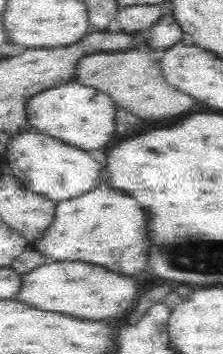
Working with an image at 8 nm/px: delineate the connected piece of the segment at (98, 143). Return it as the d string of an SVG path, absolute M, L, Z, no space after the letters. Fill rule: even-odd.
M71 79L32 95L24 105L24 113L26 121L34 127L33 131L40 131L87 152L102 147L106 149L106 145L112 141L116 125L115 107L107 93Z

